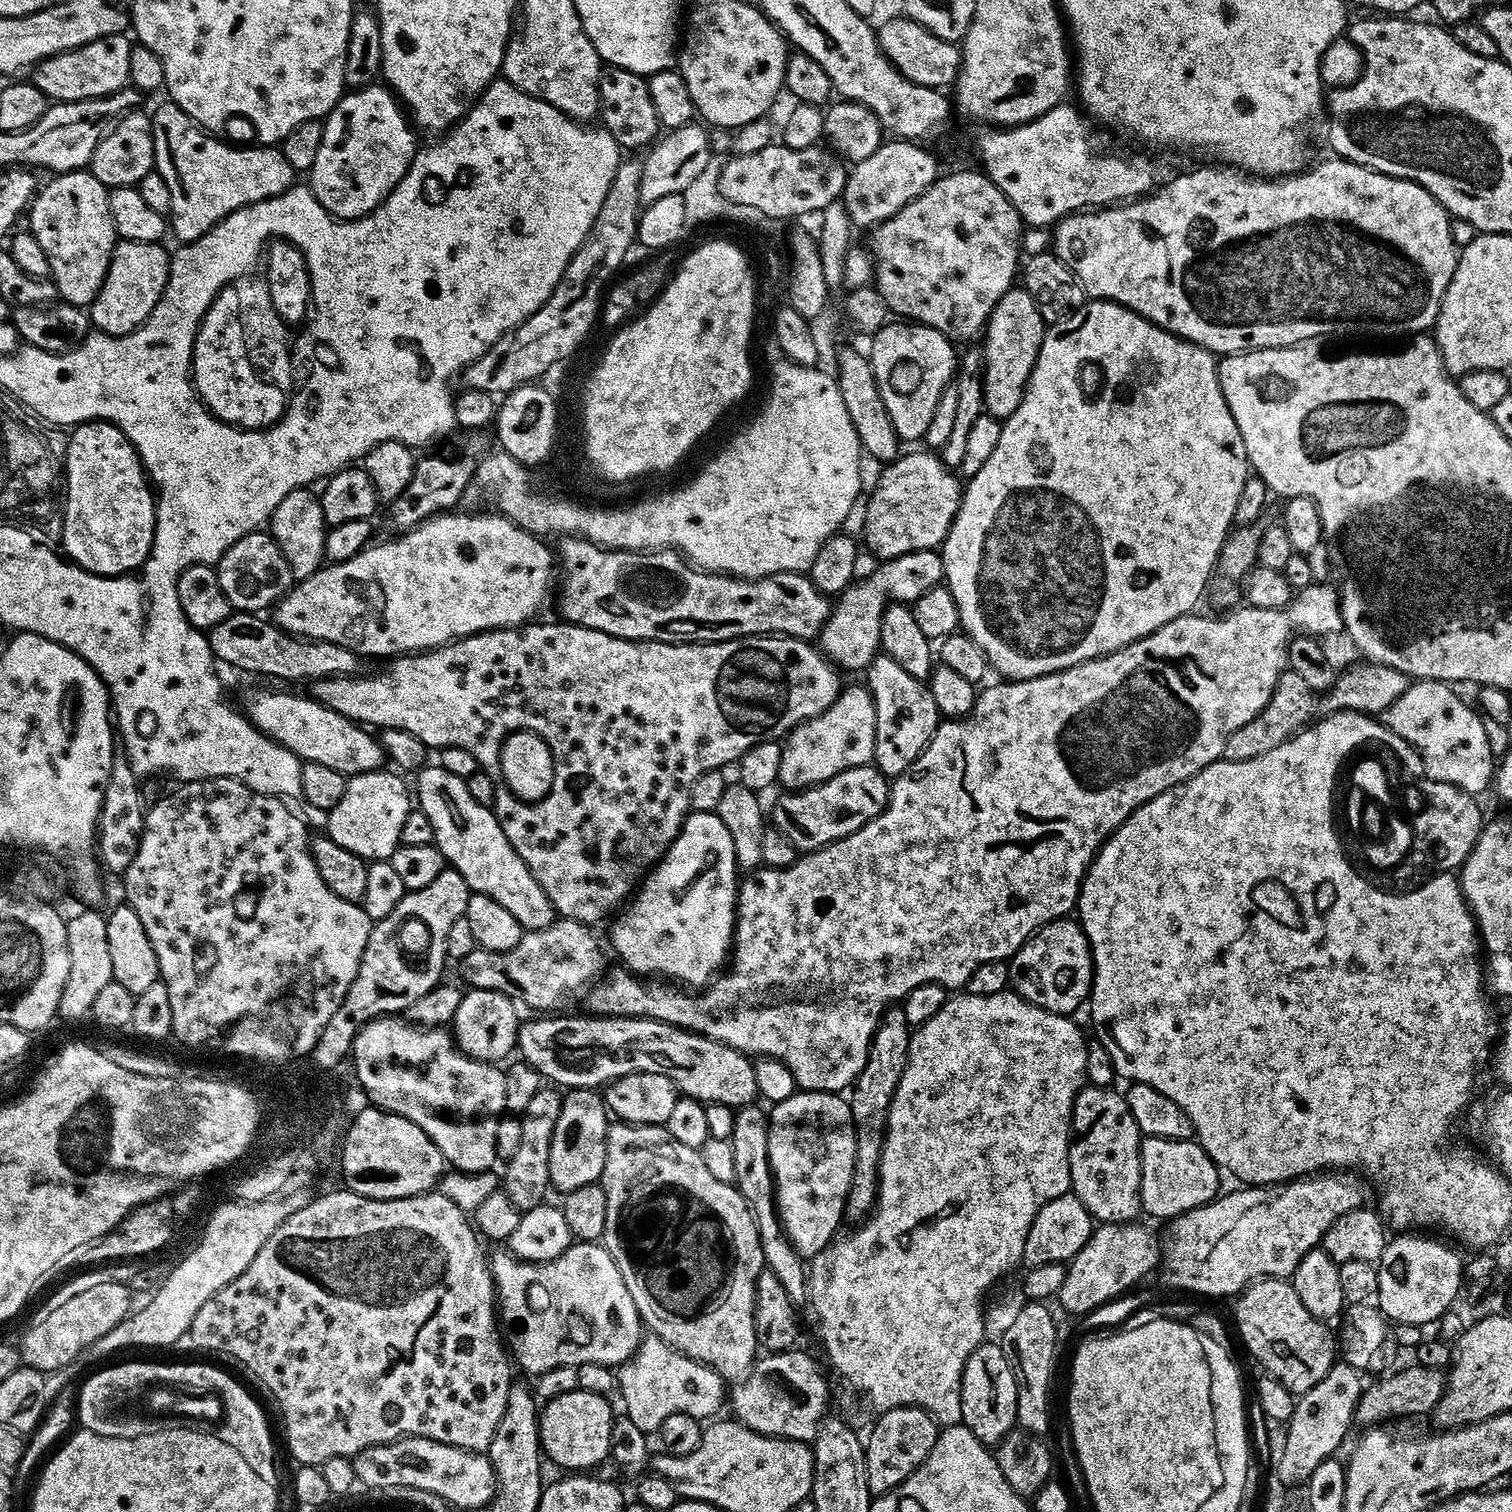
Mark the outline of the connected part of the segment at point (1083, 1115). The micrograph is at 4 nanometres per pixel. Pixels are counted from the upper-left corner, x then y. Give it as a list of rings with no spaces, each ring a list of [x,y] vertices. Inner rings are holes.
[[[1087,1085],[1082,1088],[1079,1096],[1075,1100],[1075,1106],[1072,1110],[1072,1126],[1073,1138],[1069,1143],[1068,1165],[1071,1168],[1071,1184],[1073,1194],[1081,1200],[1088,1213],[1093,1218],[1093,1221],[1106,1226],[1123,1226],[1125,1224],[1133,1223],[1139,1219],[1138,1214],[1141,1215],[1143,1211],[1143,1204],[1140,1198],[1141,1190],[1141,1146],[1144,1137],[1138,1130],[1138,1124],[1134,1121],[1134,1116],[1130,1112],[1127,1097],[1123,1093],[1116,1093],[1115,1089],[1096,1088],[1092,1085]]]

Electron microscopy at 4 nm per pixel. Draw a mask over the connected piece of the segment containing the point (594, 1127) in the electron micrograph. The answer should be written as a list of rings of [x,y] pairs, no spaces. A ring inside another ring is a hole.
[[[572,1090],[567,1093],[560,1109],[556,1133],[552,1135],[550,1150],[550,1184],[560,1194],[582,1190],[591,1184],[600,1184],[605,1166],[610,1113],[605,1101],[595,1091]]]

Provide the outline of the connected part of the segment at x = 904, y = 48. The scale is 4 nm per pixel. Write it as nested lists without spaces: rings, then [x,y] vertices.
[[[899,19],[888,20],[884,25],[879,25],[878,35],[881,52],[910,82],[914,82],[923,88],[951,89],[960,78],[961,49],[957,45],[930,34],[930,30],[918,26],[912,20]]]

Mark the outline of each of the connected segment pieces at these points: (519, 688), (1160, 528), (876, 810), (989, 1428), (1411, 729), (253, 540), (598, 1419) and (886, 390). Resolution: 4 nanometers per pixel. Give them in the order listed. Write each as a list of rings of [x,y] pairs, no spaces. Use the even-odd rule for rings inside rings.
[[[529,623],[527,626],[497,628],[495,632],[479,632],[477,636],[466,636],[444,648],[393,659],[389,663],[392,665],[377,676],[360,674],[355,678],[315,681],[311,685],[311,695],[322,706],[361,726],[405,732],[421,740],[429,750],[461,748],[474,754],[483,775],[488,775],[496,791],[494,811],[510,846],[530,869],[553,908],[563,919],[597,926],[619,904],[624,906],[629,903],[630,897],[639,889],[645,877],[663,860],[668,849],[680,837],[684,821],[690,815],[692,784],[698,782],[704,772],[727,769],[727,764],[735,765],[754,746],[783,741],[789,732],[807,720],[818,718],[840,697],[841,673],[821,653],[819,647],[806,640],[746,636],[743,640],[728,640],[724,644],[659,644],[649,640],[623,640],[605,632],[581,628],[578,624],[559,623]]]
[[[1092,300],[1085,303],[1083,308],[1079,308],[1073,316],[1066,318],[1062,322],[1051,325],[1045,331],[1044,341],[1040,347],[1040,357],[1032,371],[1032,377],[1028,383],[1028,388],[1024,392],[1024,401],[1022,406],[1002,427],[1002,438],[998,442],[998,450],[990,454],[990,462],[978,470],[978,474],[967,481],[966,487],[962,492],[960,509],[956,515],[956,520],[952,523],[952,528],[948,532],[942,545],[942,555],[944,557],[944,578],[946,586],[952,592],[954,602],[958,606],[960,615],[960,628],[963,635],[969,636],[972,641],[979,646],[984,656],[987,658],[991,671],[1001,672],[1003,679],[1008,682],[1018,680],[1033,680],[1043,676],[1053,676],[1059,672],[1070,670],[1079,664],[1085,664],[1088,660],[1097,660],[1103,656],[1114,654],[1174,622],[1178,618],[1195,613],[1200,604],[1200,599],[1204,596],[1204,591],[1209,591],[1214,577],[1218,572],[1220,555],[1224,549],[1224,543],[1227,542],[1230,533],[1233,531],[1235,520],[1235,510],[1238,508],[1238,502],[1242,496],[1243,488],[1246,486],[1250,477],[1250,465],[1248,462],[1248,451],[1246,442],[1242,442],[1242,434],[1238,430],[1238,422],[1230,414],[1230,406],[1222,394],[1220,385],[1220,365],[1217,357],[1205,350],[1192,344],[1189,340],[1178,338],[1166,330],[1162,330],[1156,324],[1151,324],[1146,318],[1142,318],[1137,312],[1132,312],[1128,308],[1123,308],[1121,304],[1112,304],[1108,300]]]
[[[865,766],[846,770],[816,788],[788,790],[783,794],[785,796],[777,798],[776,809],[772,812],[775,831],[783,834],[797,853],[807,854],[853,836],[882,815],[888,806],[890,780],[879,768]]]
[[[985,1342],[964,1368],[960,1391],[963,1423],[986,1446],[998,1446],[1018,1424],[1018,1382],[999,1343]]]
[[[1416,680],[1409,683],[1406,694],[1402,694],[1402,698],[1398,698],[1398,702],[1394,702],[1394,706],[1390,706],[1390,710],[1384,712],[1382,724],[1391,735],[1405,740],[1419,754],[1424,763],[1424,776],[1427,779],[1453,784],[1463,792],[1469,792],[1472,796],[1480,798],[1483,797],[1483,792],[1487,788],[1489,791],[1494,784],[1494,760],[1492,764],[1492,740],[1488,737],[1489,725],[1475,707],[1472,709],[1466,701],[1459,700],[1452,692],[1455,691],[1443,680]]]
[[[267,531],[252,532],[223,556],[218,565],[220,585],[233,609],[240,614],[264,614],[280,603],[294,587],[290,564],[276,539]]]
[[[579,1388],[549,1401],[541,1411],[538,1432],[547,1456],[568,1472],[586,1472],[611,1457],[611,1432],[615,1412],[605,1396]]]
[[[888,322],[875,333],[870,351],[872,369],[878,382],[878,390],[882,394],[882,402],[886,402],[886,410],[894,422],[894,430],[901,441],[923,441],[930,430],[930,422],[934,422],[934,414],[938,410],[938,402],[942,394],[953,383],[952,375],[956,372],[956,352],[953,341],[947,340],[938,330],[927,328],[911,322]]]

